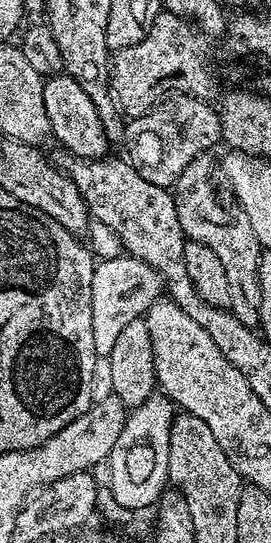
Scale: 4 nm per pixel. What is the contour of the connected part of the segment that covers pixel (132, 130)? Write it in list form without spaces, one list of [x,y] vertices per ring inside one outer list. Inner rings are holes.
[[[173,96],[143,116],[126,121],[123,147],[129,153],[127,161],[143,179],[151,184],[172,187],[187,164],[208,155],[208,150],[222,141],[220,113],[199,99],[197,96]]]

